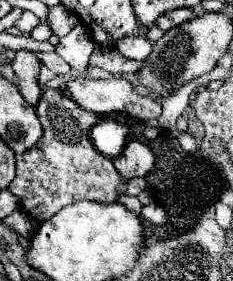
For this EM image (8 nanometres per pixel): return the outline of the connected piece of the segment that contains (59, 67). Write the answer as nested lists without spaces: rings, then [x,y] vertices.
[[[39,53],[39,57],[41,57],[41,63],[45,63],[51,71],[61,73],[61,75],[69,73],[69,65],[63,59],[59,59],[59,55],[55,55],[55,53]]]

